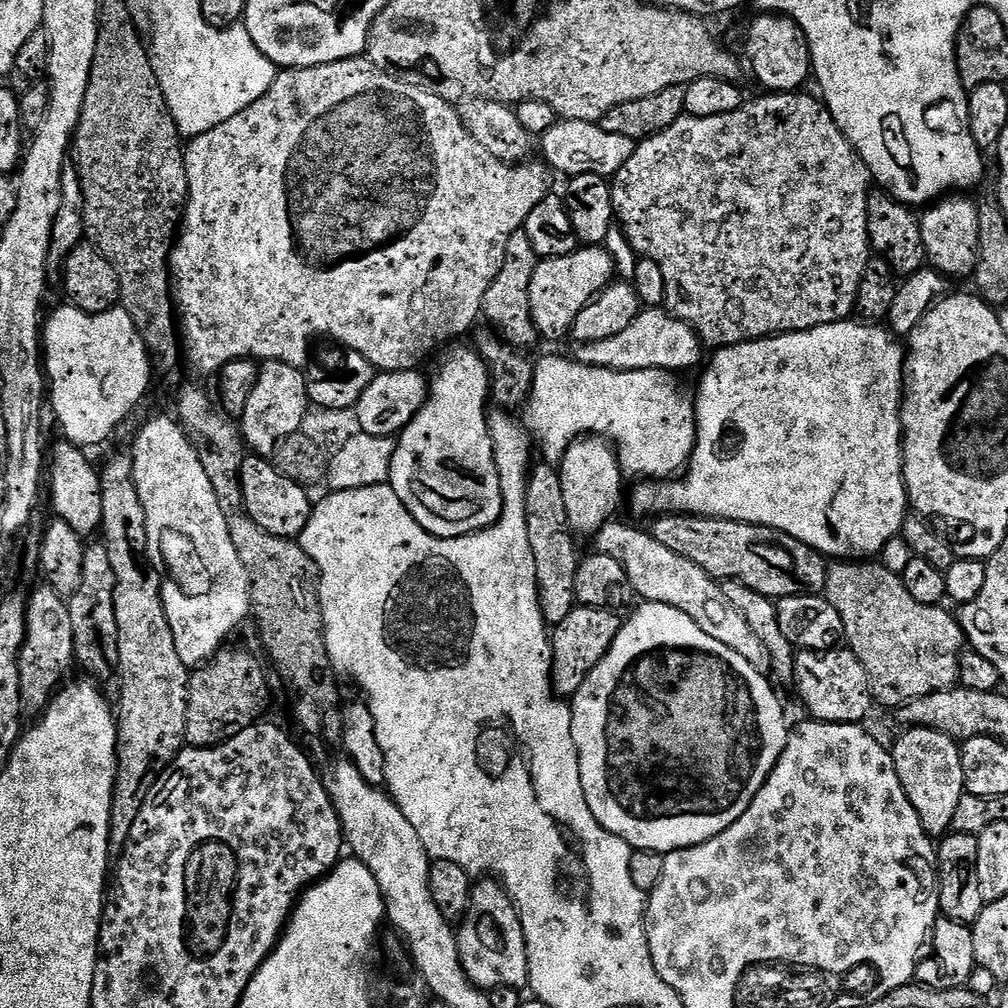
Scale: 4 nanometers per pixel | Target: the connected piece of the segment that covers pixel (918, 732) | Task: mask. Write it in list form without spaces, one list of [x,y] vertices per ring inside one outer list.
[[[912,726],[904,730],[890,751],[898,770],[898,782],[902,782],[910,806],[918,810],[922,830],[933,838],[943,838],[951,833],[954,810],[958,810],[958,802],[962,802],[965,793],[960,744],[945,732]]]

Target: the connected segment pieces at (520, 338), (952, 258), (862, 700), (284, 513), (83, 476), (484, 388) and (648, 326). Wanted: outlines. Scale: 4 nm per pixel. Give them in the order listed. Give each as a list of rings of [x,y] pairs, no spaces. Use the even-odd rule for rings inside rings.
[[[522,230],[510,234],[510,242],[506,242],[506,258],[502,262],[502,270],[498,270],[498,278],[490,282],[490,290],[486,290],[486,298],[482,309],[483,319],[489,320],[491,331],[505,340],[513,348],[529,350],[541,339],[540,331],[534,326],[534,318],[530,314],[530,278],[534,274],[538,257],[534,246],[530,246],[530,238]]]
[[[952,194],[941,198],[931,206],[925,207],[924,214],[919,217],[927,263],[945,278],[951,278],[953,281],[964,280],[967,276],[969,279],[975,273],[978,262],[977,201],[967,200],[964,196],[967,195]]]
[[[847,648],[826,651],[806,651],[797,653],[795,688],[809,711],[811,719],[828,724],[861,723],[863,717],[874,706],[869,676],[858,658]]]
[[[255,454],[245,455],[240,471],[240,489],[244,495],[244,511],[250,519],[258,522],[262,530],[275,536],[285,538],[299,537],[301,530],[312,516],[314,500],[311,500],[309,489],[298,482],[286,478],[272,464],[271,459]]]
[[[59,442],[51,445],[50,459],[46,464],[46,488],[52,491],[52,508],[59,519],[65,520],[81,538],[88,538],[91,532],[100,532],[102,522],[102,482],[100,468],[92,465],[87,451],[76,444]]]
[[[460,346],[443,353],[436,373],[430,376],[428,401],[398,433],[387,481],[413,518],[431,536],[443,540],[469,536],[498,523],[504,505],[488,429],[492,380],[475,347],[456,347]]]
[[[645,307],[622,330],[622,334],[614,334],[614,338],[604,338],[602,342],[590,342],[579,345],[575,349],[574,359],[578,364],[609,368],[619,372],[637,372],[638,370],[654,370],[661,368],[664,372],[681,374],[687,368],[692,368],[700,360],[700,335],[686,322],[677,316],[668,315],[663,307]]]

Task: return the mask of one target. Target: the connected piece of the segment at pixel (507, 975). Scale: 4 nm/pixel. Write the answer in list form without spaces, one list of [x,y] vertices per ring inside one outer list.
[[[484,878],[473,883],[468,912],[458,925],[456,941],[468,980],[477,988],[491,990],[510,986],[524,990],[529,987],[528,943],[516,904],[499,880]]]

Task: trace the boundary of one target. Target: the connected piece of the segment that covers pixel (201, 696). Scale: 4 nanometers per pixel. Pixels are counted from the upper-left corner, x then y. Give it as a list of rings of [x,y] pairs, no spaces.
[[[225,646],[189,675],[184,731],[187,743],[194,748],[213,748],[257,723],[267,708],[268,676],[259,658],[252,652]]]

